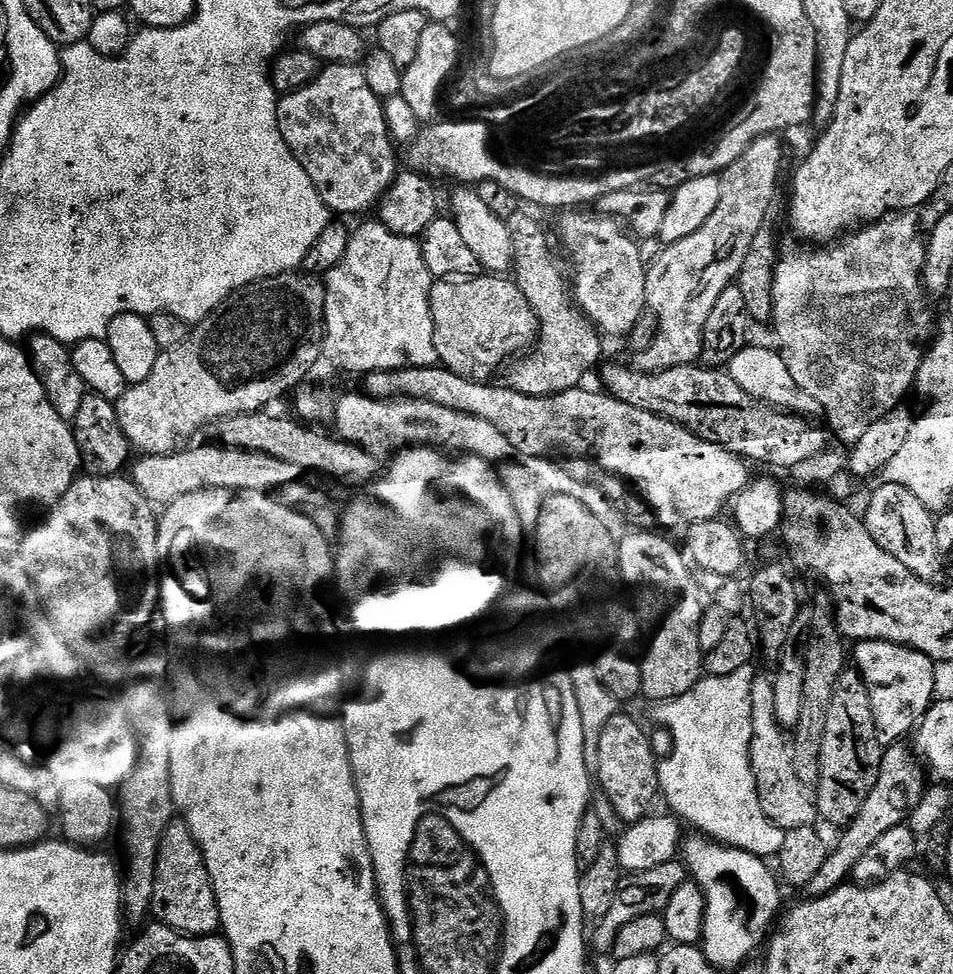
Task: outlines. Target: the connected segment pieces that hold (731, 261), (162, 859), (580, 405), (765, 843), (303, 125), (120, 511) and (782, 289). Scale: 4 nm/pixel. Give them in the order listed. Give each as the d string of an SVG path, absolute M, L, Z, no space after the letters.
M779 135L757 138L734 166L720 173L720 197L714 214L694 234L661 247L656 261L647 265L647 311L655 316L659 331L668 335L659 341L658 348L669 356L669 361L688 362L701 355L707 318L722 292L739 277L754 234L769 219L768 211L780 180L780 163L784 160L780 140Z
M173 819L160 840L151 915L186 936L211 936L221 927L220 911L204 855L183 819Z
M437 366L434 368L395 368L394 370L382 370L381 372L370 372L363 377L363 391L369 396L378 398L379 400L399 400L401 398L414 398L415 400L429 400L430 402L438 402L440 406L446 406L450 410L458 410L462 414L474 414L474 418L486 418L486 422L491 422L496 429L506 434L506 438L512 444L513 449L521 456L546 456L549 458L564 458L560 456L569 456L572 461L567 461L566 467L577 481L584 482L589 480L592 484L597 484L610 499L616 504L621 504L640 526L655 526L660 530L668 530L664 528L681 528L687 529L689 526L698 522L706 522L707 520L715 520L721 515L720 512L724 507L729 507L730 501L739 496L740 491L750 482L748 476L749 461L743 456L736 456L730 450L726 450L717 444L706 442L702 438L698 438L690 430L686 430L680 424L675 424L673 420L667 420L661 416L650 414L646 410L638 410L634 406L626 406L626 402L618 402L613 396L604 392L587 393L586 390L577 387L566 390L564 393L554 393L552 396L536 396L530 397L526 394L519 393L518 390L510 389L496 382L481 382L478 380L467 380L458 374L454 374L449 368Z
M753 665L739 668L737 671L733 672L730 675L726 676L704 676L701 677L699 683L695 685L694 688L691 688L684 695L680 695L677 699L663 701L658 705L655 705L655 708L652 712L653 720L658 723L659 727L662 727L665 731L669 731L673 735L673 749L672 755L663 757L659 761L658 765L658 774L659 774L659 784L660 791L663 799L667 800L669 808L681 821L687 822L696 826L696 830L700 831L703 835L707 836L709 839L715 840L717 843L725 844L731 848L741 848L743 852L754 854L755 856L760 857L760 859L768 860L769 857L777 857L781 850L782 846L785 845L785 838L787 832L782 830L779 827L776 827L772 821L769 820L768 816L764 814L762 810L762 805L760 805L759 794L757 790L757 782L755 780L755 775L753 774L753 768L751 768L750 762L750 744L751 738L753 736L752 732L752 718L751 712L753 710L753 700L752 700L752 690L753 683L756 680L758 675L757 669L754 670Z
M330 64L310 84L277 99L278 130L314 182L329 213L356 216L379 205L398 175L397 145L388 133L383 103L370 90L363 67Z
M81 475L66 490L66 494L47 513L48 516L37 528L29 527L25 531L19 545L18 556L22 561L26 574L30 574L36 593L40 595L40 603L44 605L44 612L54 622L58 634L62 634L64 641L80 657L83 667L88 668L104 684L123 685L126 680L126 660L124 655L132 644L132 635L139 628L148 624L152 615L157 615L160 607L160 577L162 575L162 529L158 523L158 512L151 502L142 494L142 490L127 475L118 476L89 476Z
M896 214L891 218L875 221L843 238L829 243L827 246L816 246L813 252L800 252L796 257L781 255L780 261L776 264L776 277L774 278L774 310L772 311L771 323L776 324L776 340L780 357L786 362L786 370L794 377L794 382L806 394L812 395L820 403L820 411L826 417L828 415L827 427L832 427L831 435L841 440L847 446L856 445L866 430L878 422L888 412L899 407L904 400L903 396L913 391L916 383L916 375L920 369L920 363L925 353L925 345L933 339L932 316L924 309L926 293L922 283L924 274L924 250L925 241L922 239L922 232L916 229L916 224L911 220L911 215Z

